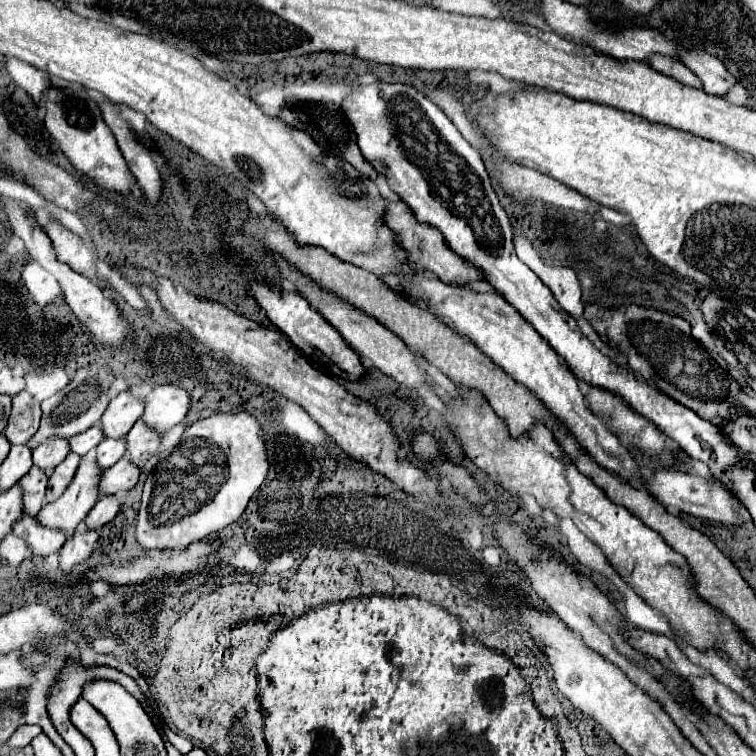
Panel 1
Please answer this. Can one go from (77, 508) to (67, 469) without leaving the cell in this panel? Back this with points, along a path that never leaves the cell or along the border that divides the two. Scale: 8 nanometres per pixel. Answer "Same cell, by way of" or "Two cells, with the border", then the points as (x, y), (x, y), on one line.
Two cells, with the border (46, 502), (54, 502), (58, 497), (62, 496), (66, 487), (72, 482), (82, 458)

